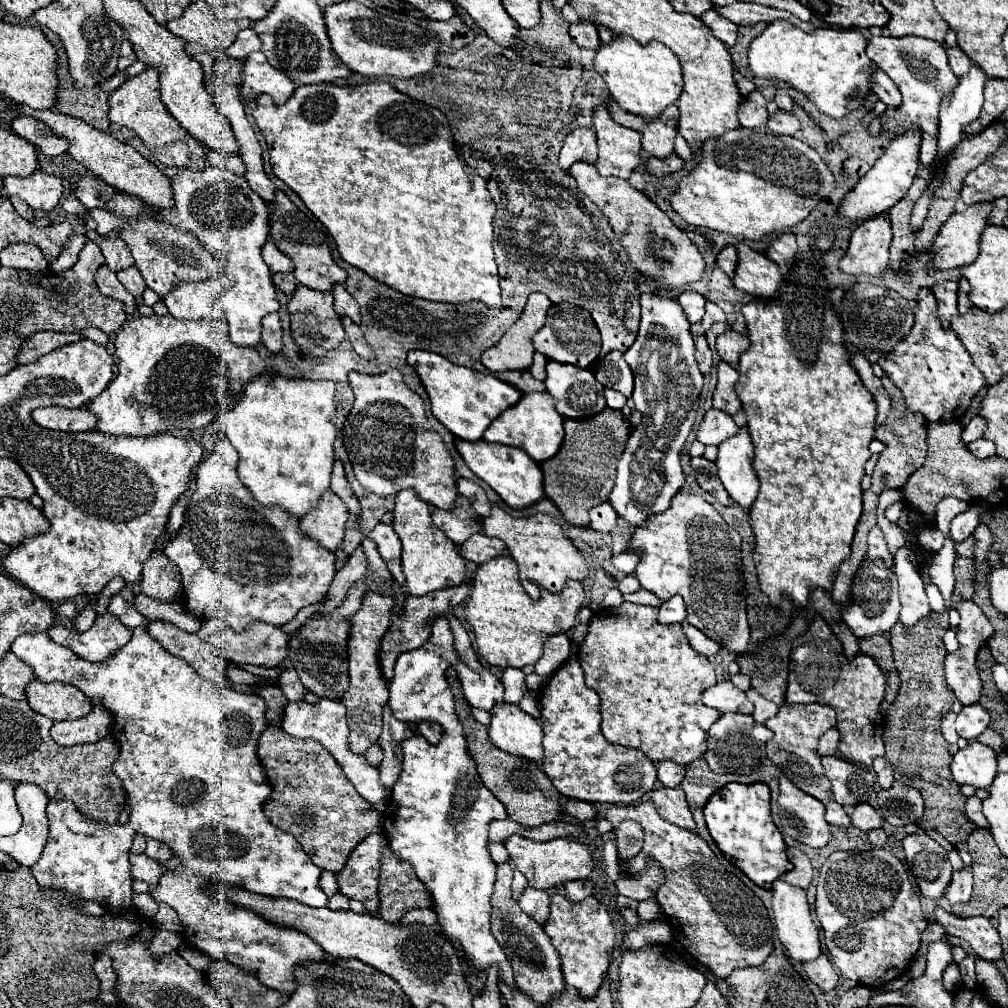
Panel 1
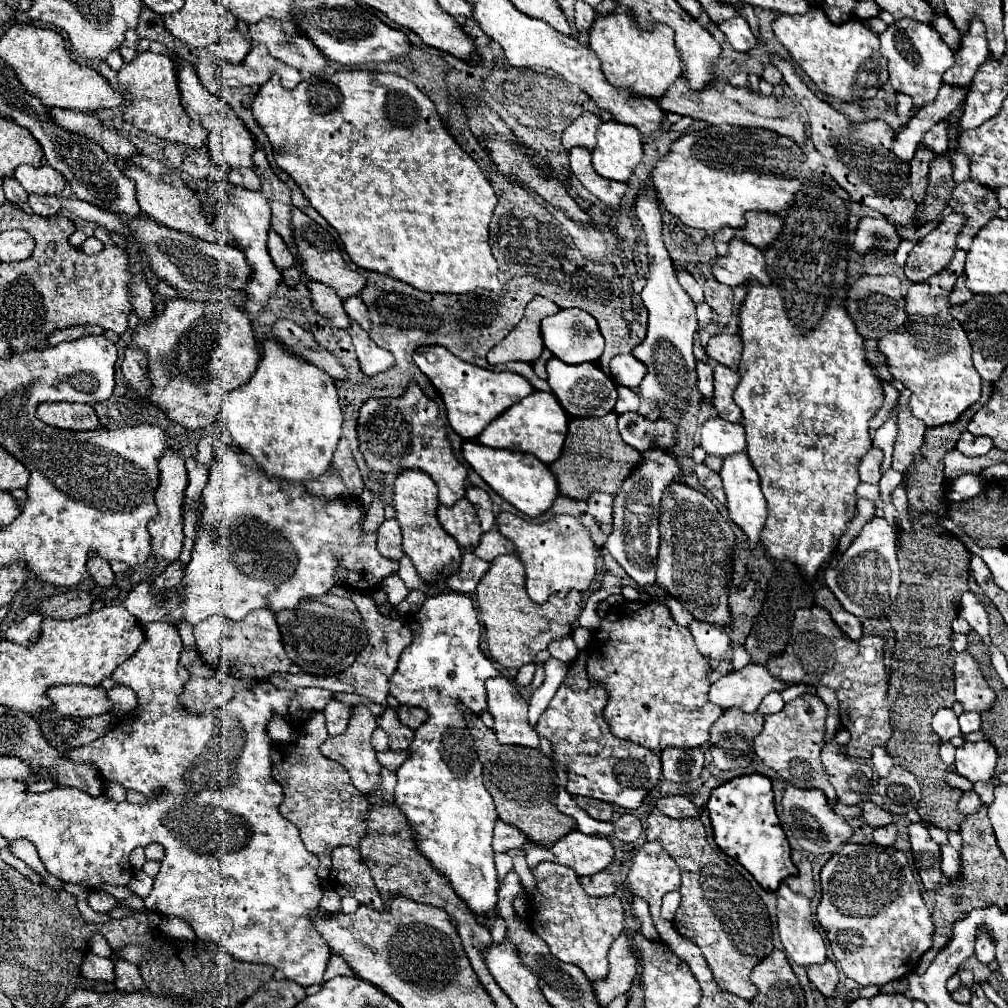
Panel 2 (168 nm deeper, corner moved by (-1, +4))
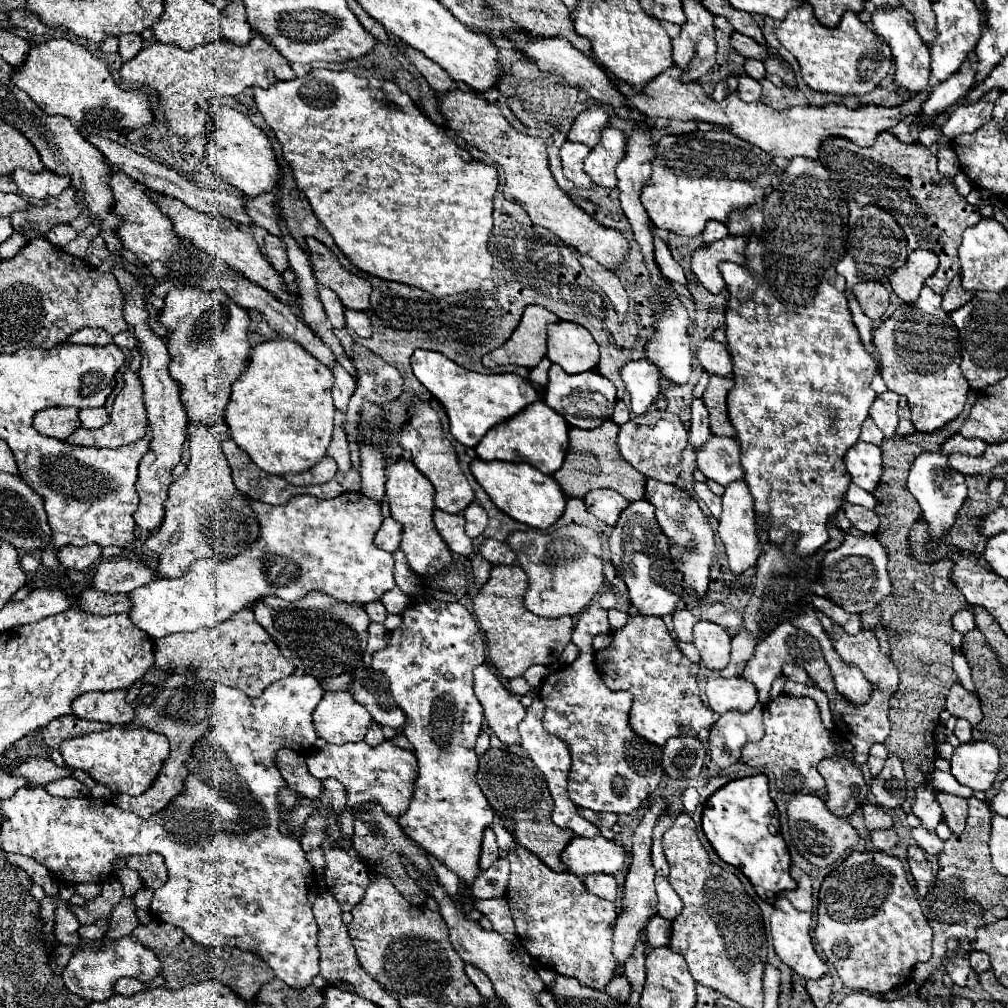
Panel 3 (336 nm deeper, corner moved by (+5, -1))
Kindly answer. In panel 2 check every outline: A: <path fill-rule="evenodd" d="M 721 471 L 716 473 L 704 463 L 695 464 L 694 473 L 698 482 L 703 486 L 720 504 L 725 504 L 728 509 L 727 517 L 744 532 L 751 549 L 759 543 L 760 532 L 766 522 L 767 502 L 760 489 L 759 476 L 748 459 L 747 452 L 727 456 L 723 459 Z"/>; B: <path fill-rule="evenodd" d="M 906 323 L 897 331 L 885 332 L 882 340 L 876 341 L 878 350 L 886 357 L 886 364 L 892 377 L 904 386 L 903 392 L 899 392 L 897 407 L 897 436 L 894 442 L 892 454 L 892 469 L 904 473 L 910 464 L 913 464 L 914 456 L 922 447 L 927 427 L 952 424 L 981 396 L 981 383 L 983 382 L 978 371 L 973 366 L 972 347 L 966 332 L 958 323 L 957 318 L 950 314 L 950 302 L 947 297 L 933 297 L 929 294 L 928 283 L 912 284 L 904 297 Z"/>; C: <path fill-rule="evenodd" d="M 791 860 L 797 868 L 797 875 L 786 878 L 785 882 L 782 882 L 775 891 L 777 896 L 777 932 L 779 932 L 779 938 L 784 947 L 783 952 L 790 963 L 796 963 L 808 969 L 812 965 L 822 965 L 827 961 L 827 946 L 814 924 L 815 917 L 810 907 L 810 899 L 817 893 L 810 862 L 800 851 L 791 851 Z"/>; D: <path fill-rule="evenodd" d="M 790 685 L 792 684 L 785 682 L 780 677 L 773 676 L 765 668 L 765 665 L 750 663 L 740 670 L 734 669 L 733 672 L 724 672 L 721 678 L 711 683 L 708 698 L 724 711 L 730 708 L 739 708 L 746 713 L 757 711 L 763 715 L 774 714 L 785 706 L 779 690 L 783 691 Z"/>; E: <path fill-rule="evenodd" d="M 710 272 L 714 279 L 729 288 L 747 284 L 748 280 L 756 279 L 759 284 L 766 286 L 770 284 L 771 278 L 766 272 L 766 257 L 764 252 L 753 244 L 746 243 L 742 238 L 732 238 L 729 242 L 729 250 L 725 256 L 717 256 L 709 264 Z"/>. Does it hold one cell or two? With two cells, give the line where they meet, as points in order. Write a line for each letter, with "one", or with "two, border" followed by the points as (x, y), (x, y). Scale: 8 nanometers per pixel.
A: two, border (719, 473), (722, 488), (725, 503)
B: two, border (905, 389), (910, 391), (908, 401), (910, 411), (926, 427)
C: two, border (785, 881), (793, 891), (805, 895), (809, 899)
D: two, border (778, 691), (770, 691), (759, 703), (757, 711)
E: one

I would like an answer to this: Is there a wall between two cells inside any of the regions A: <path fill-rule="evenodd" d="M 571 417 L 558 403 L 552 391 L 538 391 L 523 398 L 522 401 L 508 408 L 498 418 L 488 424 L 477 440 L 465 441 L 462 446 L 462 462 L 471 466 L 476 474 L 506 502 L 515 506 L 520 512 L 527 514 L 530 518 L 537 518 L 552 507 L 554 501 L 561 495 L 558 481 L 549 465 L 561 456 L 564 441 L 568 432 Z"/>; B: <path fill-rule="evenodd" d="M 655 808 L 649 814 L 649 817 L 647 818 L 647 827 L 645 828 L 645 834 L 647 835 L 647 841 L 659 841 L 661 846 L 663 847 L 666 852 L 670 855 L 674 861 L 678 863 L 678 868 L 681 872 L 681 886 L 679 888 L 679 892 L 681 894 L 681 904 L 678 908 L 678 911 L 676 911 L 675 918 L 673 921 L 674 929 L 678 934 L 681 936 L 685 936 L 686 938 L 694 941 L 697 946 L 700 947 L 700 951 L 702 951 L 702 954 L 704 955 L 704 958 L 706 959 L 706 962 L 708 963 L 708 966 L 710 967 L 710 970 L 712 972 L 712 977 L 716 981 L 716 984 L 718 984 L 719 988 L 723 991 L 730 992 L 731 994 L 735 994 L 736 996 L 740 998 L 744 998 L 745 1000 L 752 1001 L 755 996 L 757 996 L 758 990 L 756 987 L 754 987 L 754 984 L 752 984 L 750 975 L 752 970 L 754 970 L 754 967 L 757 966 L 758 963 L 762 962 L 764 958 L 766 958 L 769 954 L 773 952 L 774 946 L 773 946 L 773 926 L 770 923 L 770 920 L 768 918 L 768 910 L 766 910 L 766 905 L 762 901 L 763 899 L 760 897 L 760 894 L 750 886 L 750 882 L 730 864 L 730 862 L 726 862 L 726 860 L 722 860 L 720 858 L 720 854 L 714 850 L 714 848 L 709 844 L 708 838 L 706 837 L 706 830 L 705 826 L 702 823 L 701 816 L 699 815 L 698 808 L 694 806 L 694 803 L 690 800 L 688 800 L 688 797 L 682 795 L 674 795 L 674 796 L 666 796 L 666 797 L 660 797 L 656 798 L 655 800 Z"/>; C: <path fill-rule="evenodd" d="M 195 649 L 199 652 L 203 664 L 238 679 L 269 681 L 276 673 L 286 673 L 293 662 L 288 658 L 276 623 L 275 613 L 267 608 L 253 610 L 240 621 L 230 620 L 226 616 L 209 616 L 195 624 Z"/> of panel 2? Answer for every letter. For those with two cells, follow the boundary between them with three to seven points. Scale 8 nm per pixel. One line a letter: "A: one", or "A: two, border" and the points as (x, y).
A: two, border (475, 441), (496, 449), (524, 451), (535, 455), (548, 465)
B: two, border (655, 808), (657, 807), (665, 815), (674, 818), (698, 815)
C: one

